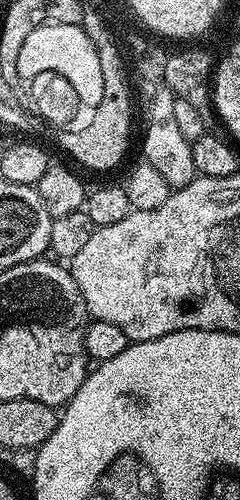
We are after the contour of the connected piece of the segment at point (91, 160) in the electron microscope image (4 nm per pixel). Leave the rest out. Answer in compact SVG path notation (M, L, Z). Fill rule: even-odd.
M100 31L100 52L98 61L102 65L102 101L94 113L94 121L81 131L65 131L59 136L60 143L81 163L92 171L112 171L124 159L128 151L128 139L133 138L133 131L128 127L128 95L122 85L120 60L116 51L109 44L104 31Z

